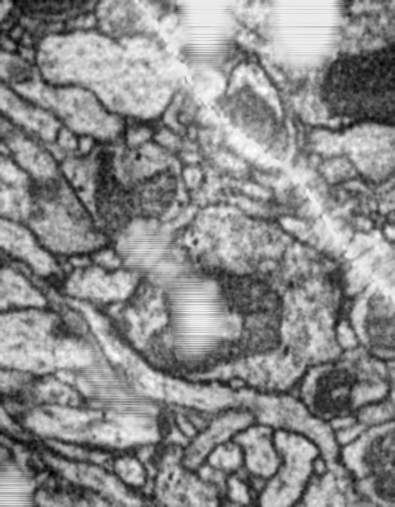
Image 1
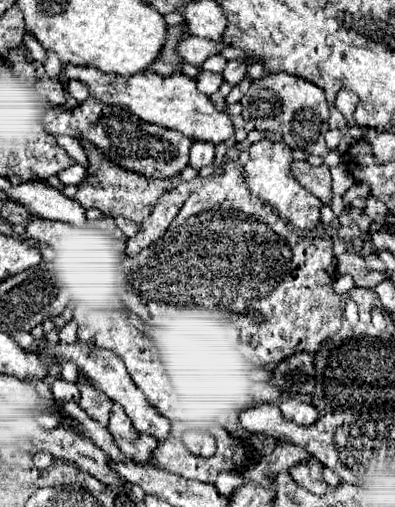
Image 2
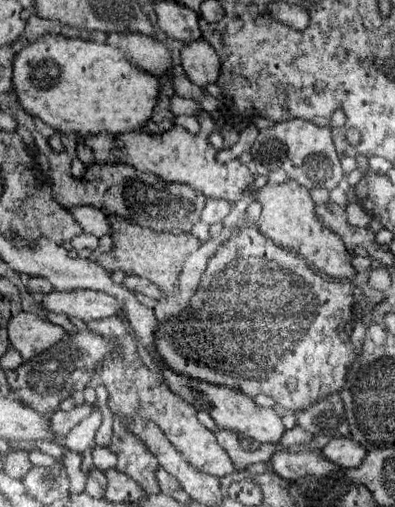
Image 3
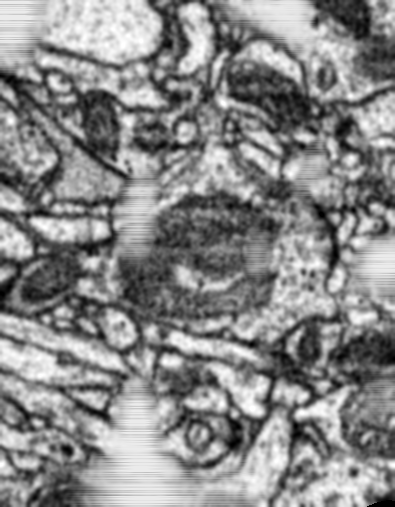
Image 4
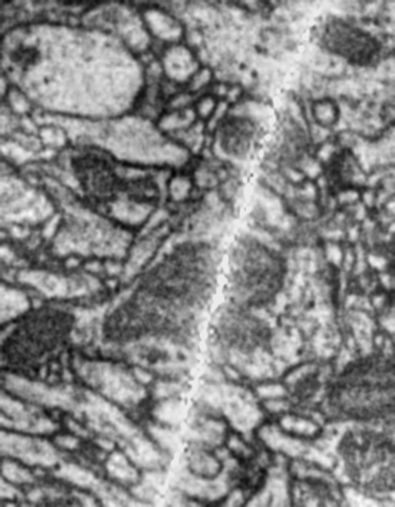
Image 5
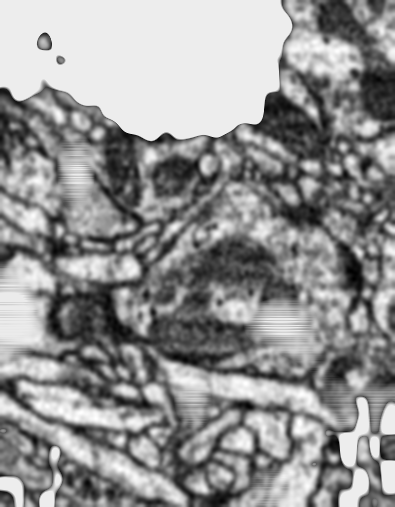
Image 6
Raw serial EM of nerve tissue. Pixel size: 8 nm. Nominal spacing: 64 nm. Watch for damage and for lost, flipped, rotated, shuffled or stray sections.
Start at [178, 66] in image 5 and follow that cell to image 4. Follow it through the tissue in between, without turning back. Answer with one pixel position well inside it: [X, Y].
[194, 20]

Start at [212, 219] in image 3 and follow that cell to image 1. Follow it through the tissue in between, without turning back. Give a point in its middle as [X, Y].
[192, 175]

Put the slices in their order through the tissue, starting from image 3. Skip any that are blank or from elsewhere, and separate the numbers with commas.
3, 2, 5, 4, 6, 1

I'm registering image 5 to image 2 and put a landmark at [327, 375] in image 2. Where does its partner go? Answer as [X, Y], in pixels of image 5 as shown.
[328, 386]

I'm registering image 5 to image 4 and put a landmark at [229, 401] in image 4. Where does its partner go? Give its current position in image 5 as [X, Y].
[233, 436]

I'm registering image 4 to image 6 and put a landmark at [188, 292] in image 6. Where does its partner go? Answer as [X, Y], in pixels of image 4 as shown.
[166, 255]

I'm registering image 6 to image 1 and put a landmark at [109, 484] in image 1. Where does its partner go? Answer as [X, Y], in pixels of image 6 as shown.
[124, 468]

